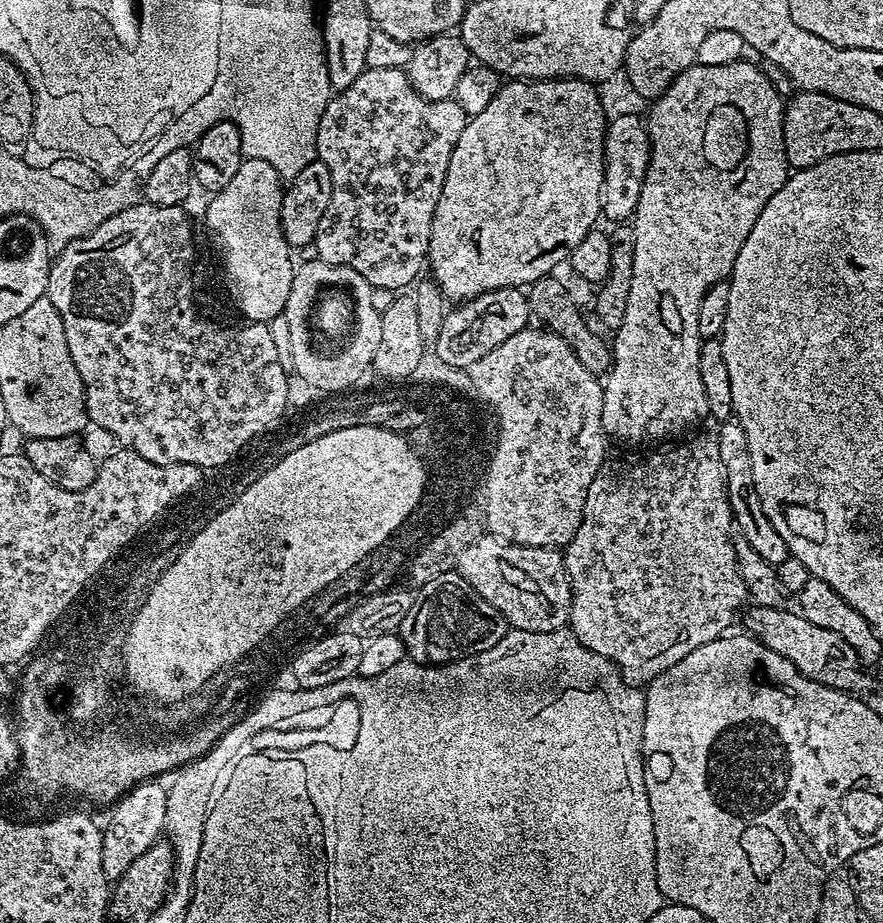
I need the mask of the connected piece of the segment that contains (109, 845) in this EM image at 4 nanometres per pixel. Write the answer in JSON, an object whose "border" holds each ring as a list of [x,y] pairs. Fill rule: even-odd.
{"border":[[[149,782],[131,788],[111,805],[109,812],[112,813],[102,824],[102,870],[110,882],[120,880],[132,863],[161,839],[166,822],[167,797],[168,790],[163,783]]]}

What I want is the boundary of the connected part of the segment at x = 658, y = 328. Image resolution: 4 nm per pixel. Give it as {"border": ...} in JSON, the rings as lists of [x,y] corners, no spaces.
{"border":[[[745,58],[738,62],[730,62],[726,66],[702,66],[692,64],[682,70],[660,96],[651,101],[652,109],[646,115],[648,141],[652,144],[652,153],[648,162],[646,176],[642,182],[642,190],[638,194],[636,211],[630,220],[632,229],[632,273],[630,274],[630,290],[626,298],[626,306],[622,314],[622,322],[614,330],[616,336],[610,340],[610,367],[603,377],[602,410],[600,411],[600,430],[609,441],[617,440],[624,446],[652,446],[655,440],[664,440],[667,436],[676,436],[687,428],[692,428],[700,419],[708,416],[708,403],[705,391],[702,390],[701,374],[698,370],[701,337],[696,330],[696,308],[700,299],[715,284],[721,283],[731,273],[734,258],[738,258],[740,244],[746,242],[746,234],[754,226],[762,206],[788,181],[790,169],[784,153],[782,142],[782,122],[784,121],[785,97],[774,90],[770,78],[762,74],[759,63]]]}

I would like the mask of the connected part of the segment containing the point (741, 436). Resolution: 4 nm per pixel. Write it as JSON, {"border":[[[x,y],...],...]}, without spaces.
{"border":[[[732,418],[723,421],[719,428],[720,441],[715,441],[714,447],[718,453],[722,472],[726,477],[726,492],[729,496],[728,505],[732,507],[735,531],[744,535],[743,543],[752,548],[754,554],[762,557],[767,564],[774,566],[778,562],[786,562],[786,558],[790,554],[786,542],[782,542],[778,530],[774,530],[774,526],[770,526],[766,514],[762,514],[759,504],[755,503],[750,495],[752,475],[750,474],[748,451],[745,448],[746,436],[744,431]]]}

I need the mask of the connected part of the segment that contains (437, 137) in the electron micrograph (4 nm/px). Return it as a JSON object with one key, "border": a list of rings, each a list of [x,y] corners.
{"border":[[[366,67],[349,89],[333,95],[318,122],[316,131],[316,154],[326,166],[326,170],[330,170],[332,193],[330,194],[330,206],[326,206],[326,214],[322,214],[322,222],[318,222],[318,234],[314,241],[315,255],[328,264],[337,264],[346,266],[350,270],[358,270],[358,274],[362,274],[362,278],[366,278],[366,282],[371,284],[373,289],[407,289],[404,287],[408,283],[409,287],[423,273],[420,271],[425,271],[428,247],[430,246],[430,230],[434,222],[434,210],[438,206],[438,198],[442,194],[442,182],[446,182],[446,170],[450,170],[450,154],[454,154],[454,146],[458,146],[458,137],[461,136],[462,130],[466,130],[469,119],[469,116],[464,113],[464,108],[454,98],[432,101],[423,97],[418,90],[412,88],[411,78],[403,68],[372,69]]]}

